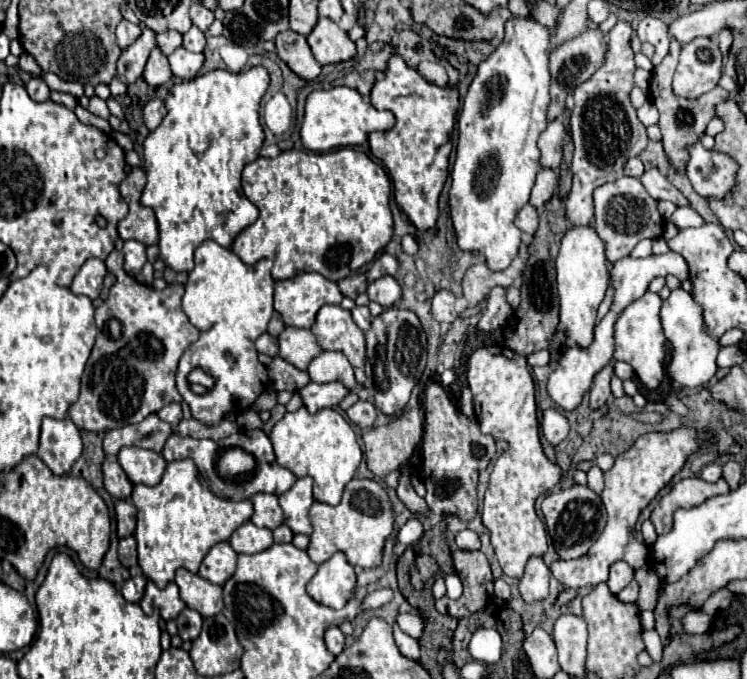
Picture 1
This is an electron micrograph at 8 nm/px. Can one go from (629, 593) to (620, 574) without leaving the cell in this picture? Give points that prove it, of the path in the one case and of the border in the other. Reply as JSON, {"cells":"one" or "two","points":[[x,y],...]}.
{"cells":"two","points":[[617,595],[622,589],[624,589],[624,587],[626,587],[626,585],[628,585],[628,583],[630,583],[630,581],[634,580]]}

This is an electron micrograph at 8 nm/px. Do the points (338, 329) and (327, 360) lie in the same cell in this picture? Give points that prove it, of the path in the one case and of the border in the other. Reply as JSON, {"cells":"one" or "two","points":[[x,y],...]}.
{"cells":"two","points":[[323,350],[339,351],[340,353],[343,353],[348,358],[350,365],[352,365],[352,367],[354,368]]}

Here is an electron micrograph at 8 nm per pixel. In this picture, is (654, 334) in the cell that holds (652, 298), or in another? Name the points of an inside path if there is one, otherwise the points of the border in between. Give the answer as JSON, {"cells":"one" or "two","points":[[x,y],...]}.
{"cells":"one","points":[[649,316]]}

